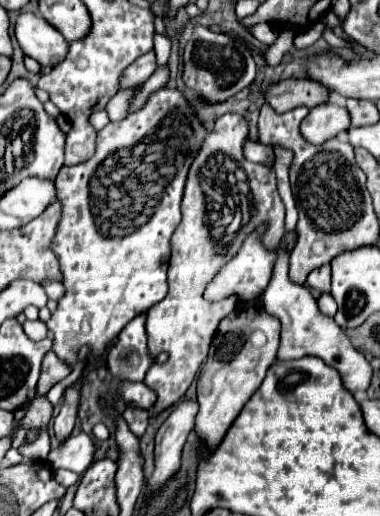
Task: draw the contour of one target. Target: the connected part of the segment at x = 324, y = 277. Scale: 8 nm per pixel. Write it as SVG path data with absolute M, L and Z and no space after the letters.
M321 266L313 270L307 278L307 286L311 286L315 292L329 292L331 286L331 266Z

